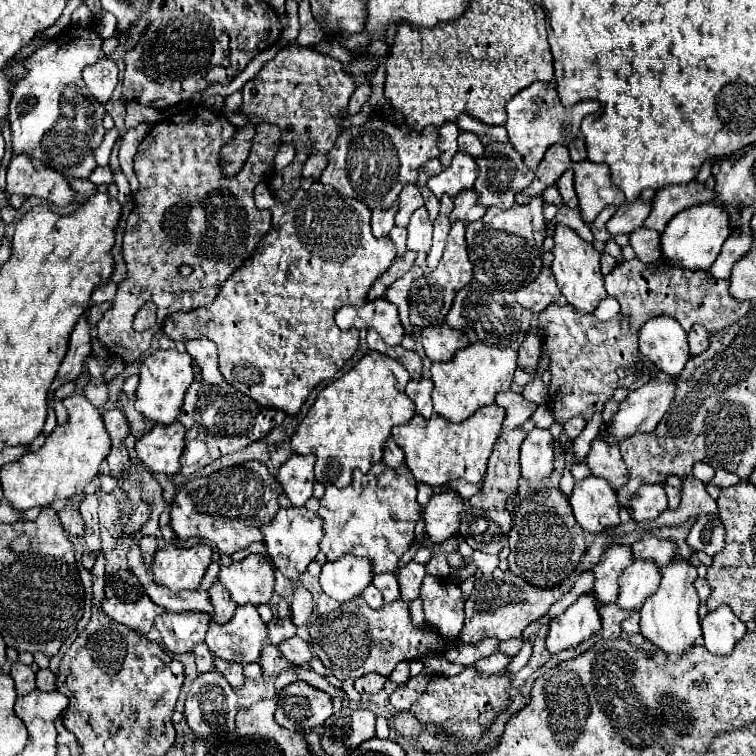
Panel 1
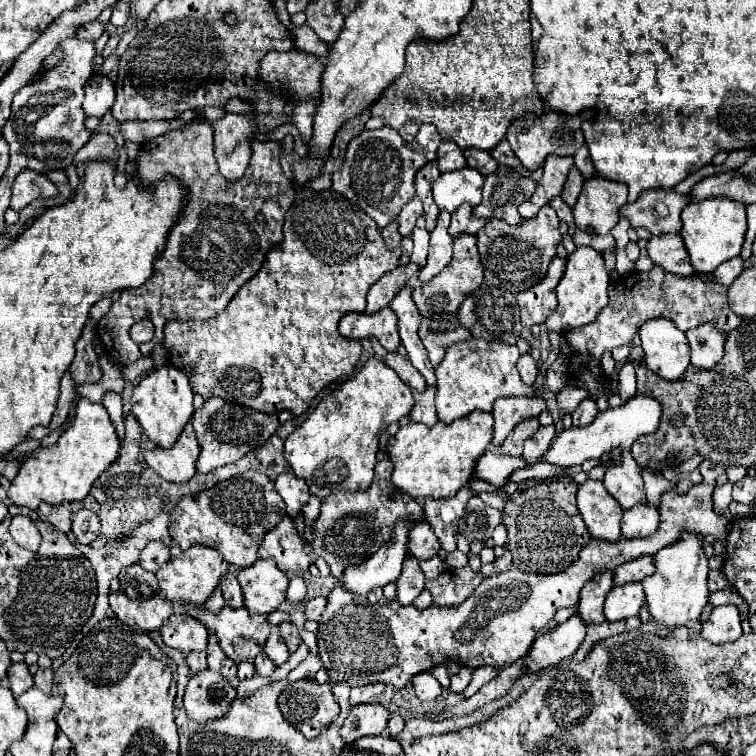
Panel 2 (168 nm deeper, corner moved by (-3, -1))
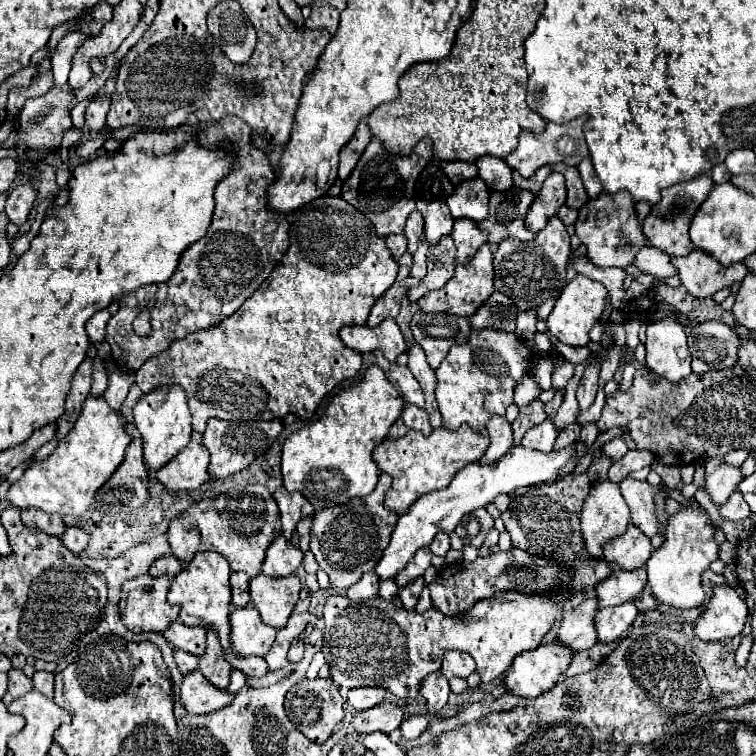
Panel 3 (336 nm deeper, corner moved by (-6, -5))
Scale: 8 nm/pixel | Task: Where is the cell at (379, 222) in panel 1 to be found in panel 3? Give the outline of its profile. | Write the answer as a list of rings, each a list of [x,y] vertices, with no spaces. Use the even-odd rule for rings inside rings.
[[[388,235],[386,245],[394,259],[400,259],[400,255],[406,253],[406,237],[404,235]]]

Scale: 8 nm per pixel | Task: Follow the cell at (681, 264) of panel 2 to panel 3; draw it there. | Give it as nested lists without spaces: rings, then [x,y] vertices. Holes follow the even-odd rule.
[[[694,249],[686,257],[672,259],[672,263],[678,267],[678,277],[682,279],[684,287],[694,297],[712,297],[716,291],[732,287],[748,275],[744,263],[724,267],[722,263],[716,263],[712,255],[700,249]]]

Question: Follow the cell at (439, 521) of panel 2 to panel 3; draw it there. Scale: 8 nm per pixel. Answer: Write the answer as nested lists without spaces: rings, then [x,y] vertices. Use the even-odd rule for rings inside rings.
[[[440,531],[440,535],[436,535],[434,541],[432,541],[430,551],[432,551],[434,555],[444,557],[448,549],[450,549],[450,539],[448,539],[448,533],[442,533],[442,531]]]

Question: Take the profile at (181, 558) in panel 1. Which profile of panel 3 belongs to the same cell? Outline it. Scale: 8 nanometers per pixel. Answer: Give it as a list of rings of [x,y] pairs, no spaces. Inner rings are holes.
[[[200,553],[186,569],[172,579],[172,587],[168,593],[168,601],[180,605],[179,618],[185,625],[204,625],[212,627],[218,633],[224,659],[230,663],[232,669],[242,671],[246,677],[262,677],[268,671],[268,665],[262,657],[240,657],[232,651],[230,645],[230,567],[228,561],[216,553]]]

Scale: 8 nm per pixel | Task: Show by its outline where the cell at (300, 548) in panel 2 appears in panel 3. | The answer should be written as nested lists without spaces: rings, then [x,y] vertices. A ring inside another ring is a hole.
[[[280,535],[266,551],[262,573],[268,577],[288,577],[300,567],[300,563],[302,551]]]

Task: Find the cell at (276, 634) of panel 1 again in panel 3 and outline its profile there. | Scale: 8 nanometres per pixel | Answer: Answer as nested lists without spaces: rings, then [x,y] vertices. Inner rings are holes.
[[[296,637],[296,639],[290,643],[288,659],[290,659],[290,661],[300,661],[302,655],[304,655],[304,641],[302,641],[302,637]]]

